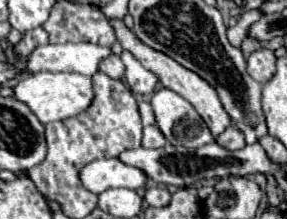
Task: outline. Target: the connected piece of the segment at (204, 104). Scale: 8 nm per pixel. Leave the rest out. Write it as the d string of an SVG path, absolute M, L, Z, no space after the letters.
M110 18L110 24L112 24L114 32L116 32L116 40L120 42L120 46L122 46L124 50L128 50L138 62L142 62L142 66L144 66L146 70L150 70L152 74L156 74L164 88L174 90L174 92L178 92L182 98L186 98L186 100L196 108L196 112L204 118L204 122L210 126L210 130L212 130L214 136L222 134L222 130L226 130L226 128L232 124L232 122L230 122L230 116L226 114L226 110L224 110L224 106L222 106L222 102L220 102L220 96L216 94L216 90L214 90L204 78L200 78L196 72L184 68L182 64L178 64L178 62L172 60L170 56L166 56L166 54L162 54L162 52L158 52L158 50L146 46L142 40L136 38L136 34L134 34L122 20Z

